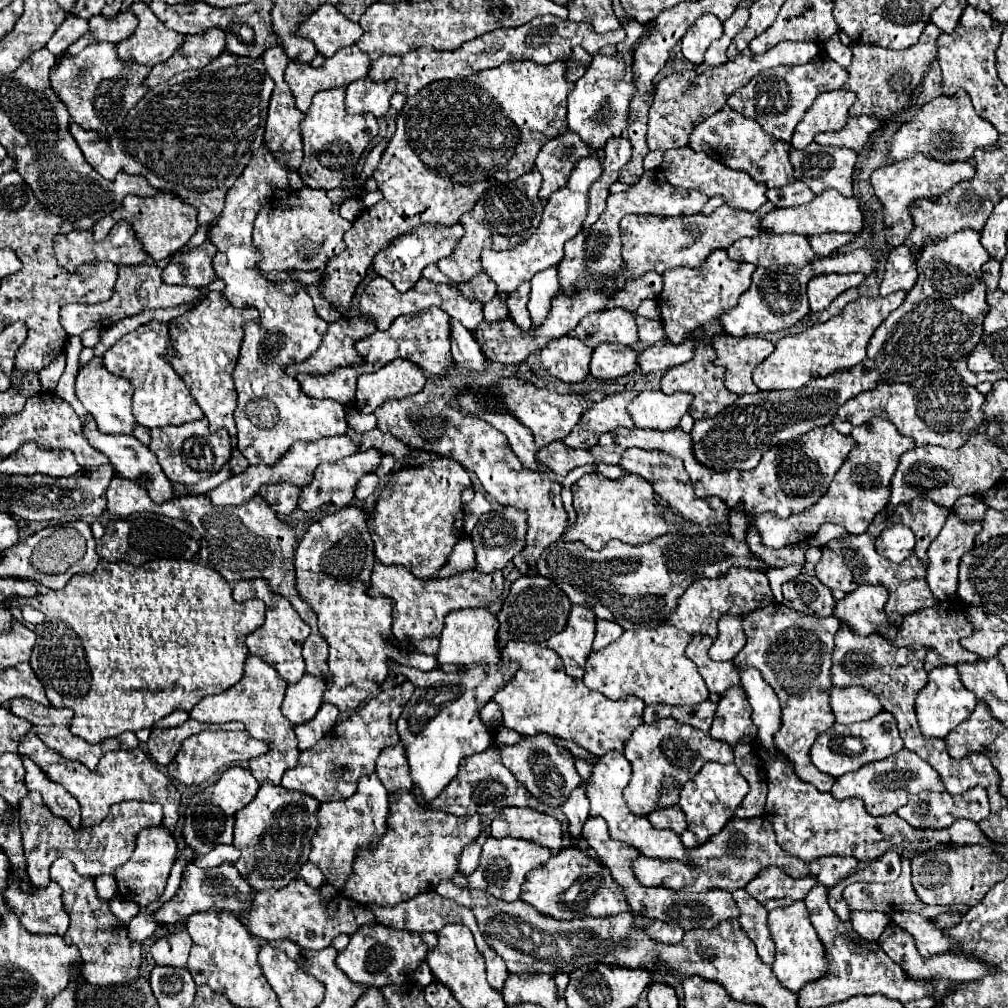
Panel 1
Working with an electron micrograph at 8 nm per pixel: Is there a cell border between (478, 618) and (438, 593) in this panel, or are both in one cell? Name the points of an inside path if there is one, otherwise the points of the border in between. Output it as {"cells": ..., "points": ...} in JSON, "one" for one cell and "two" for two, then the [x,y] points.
{"cells":"two","points":[[436,656],[439,652],[440,638],[441,633],[443,632],[444,620],[445,617],[451,611],[477,607],[487,608]]}

